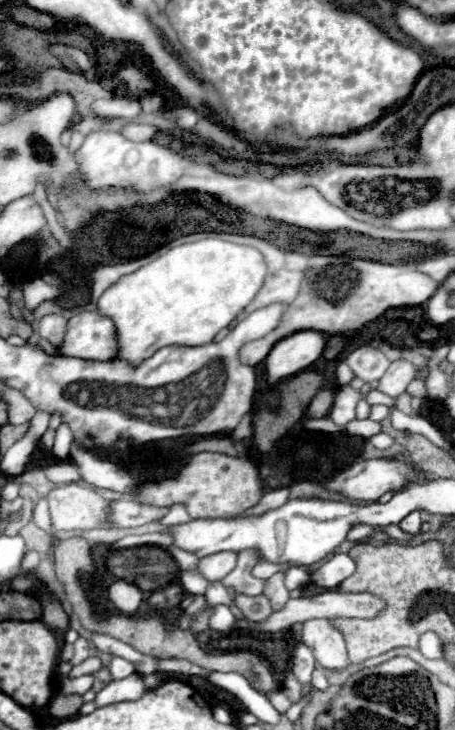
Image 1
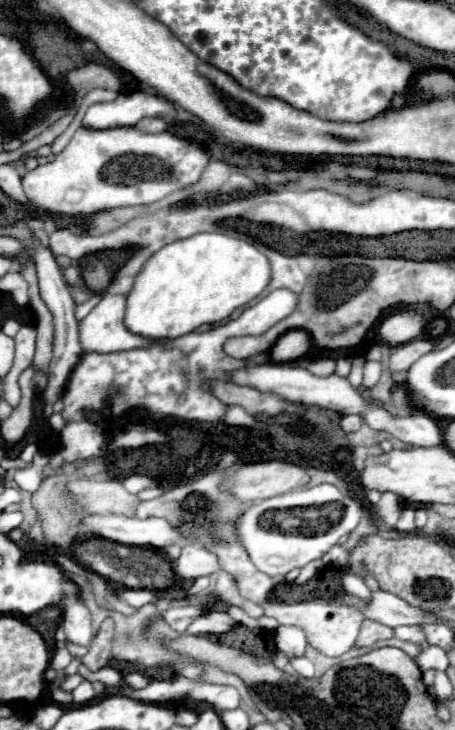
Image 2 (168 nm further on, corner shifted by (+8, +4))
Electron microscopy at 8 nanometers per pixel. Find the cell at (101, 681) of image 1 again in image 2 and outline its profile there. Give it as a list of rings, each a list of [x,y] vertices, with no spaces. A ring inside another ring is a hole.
[[[107,619],[107,621],[103,621],[99,633],[93,637],[89,653],[81,659],[81,663],[89,671],[99,671],[109,663],[109,659],[111,659],[111,637],[113,637],[113,621]]]

